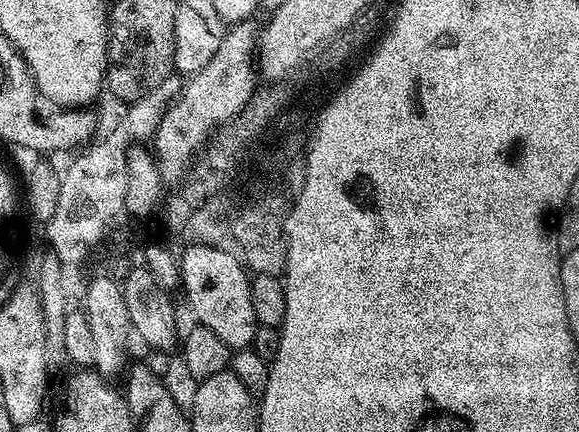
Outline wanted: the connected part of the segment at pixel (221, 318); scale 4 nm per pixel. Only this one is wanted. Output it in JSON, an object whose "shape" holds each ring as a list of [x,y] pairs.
{"shape":[[[199,245],[185,247],[184,256],[180,255],[178,259],[179,270],[182,272],[184,291],[188,294],[188,303],[196,314],[195,322],[218,333],[218,337],[222,337],[222,341],[226,341],[230,348],[251,348],[258,324],[252,304],[249,272],[222,249]]]}

